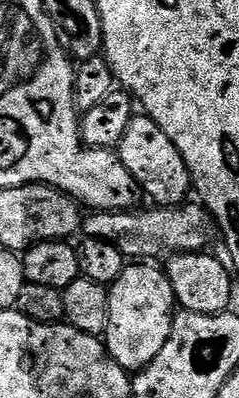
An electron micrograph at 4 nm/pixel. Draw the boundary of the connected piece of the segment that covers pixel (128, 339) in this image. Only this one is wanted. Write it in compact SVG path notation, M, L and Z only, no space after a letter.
M129 265L123 274L109 287L109 316L107 317L107 329L103 336L105 350L109 356L124 371L136 373L142 371L155 357L159 357L159 349L167 345L171 337L171 329L175 318L175 310L178 306L177 298L173 296L171 281L164 270L157 265Z

